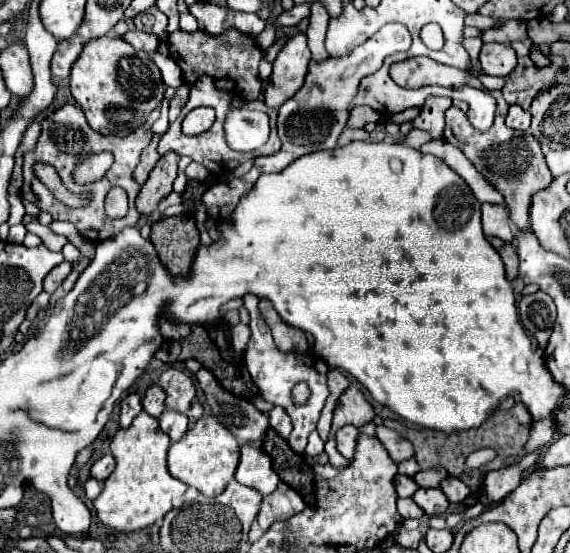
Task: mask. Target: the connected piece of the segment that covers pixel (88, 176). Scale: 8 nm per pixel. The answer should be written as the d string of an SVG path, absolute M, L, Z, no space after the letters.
M103 152L103 154L93 154L89 156L87 160L83 160L77 170L75 170L75 180L79 184L85 184L85 182L95 182L99 180L107 170L109 166L113 164L113 156L109 152Z

